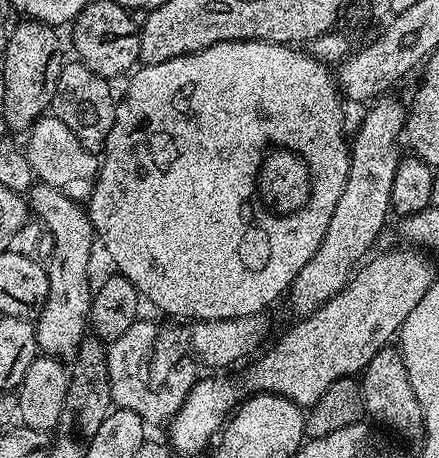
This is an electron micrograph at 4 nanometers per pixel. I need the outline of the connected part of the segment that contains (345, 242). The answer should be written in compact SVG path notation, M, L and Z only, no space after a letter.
M395 95L377 97L366 109L367 114L355 137L353 133L353 140L349 145L351 166L341 199L337 199L337 207L333 207L333 219L329 219L321 247L317 247L313 259L309 259L305 267L301 267L289 290L291 309L299 319L320 309L329 299L333 299L333 295L347 286L360 262L376 248L375 240L391 213L389 191L393 191L393 175L401 156L399 141L401 145L409 109Z

